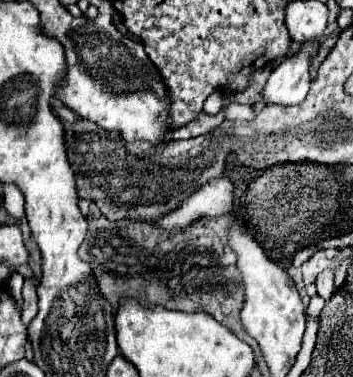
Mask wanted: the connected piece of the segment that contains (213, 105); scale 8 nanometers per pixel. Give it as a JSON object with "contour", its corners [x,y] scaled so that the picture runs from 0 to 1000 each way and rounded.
{"contour":[[[612,241],[612,247],[601,247],[601,252],[584,263],[572,294],[578,294],[584,305],[612,305],[623,289],[629,289],[629,247]]]}

